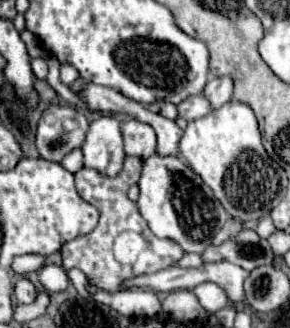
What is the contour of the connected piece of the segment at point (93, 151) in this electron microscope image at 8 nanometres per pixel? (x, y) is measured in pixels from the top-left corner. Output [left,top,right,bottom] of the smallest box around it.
[82,117,126,177]

